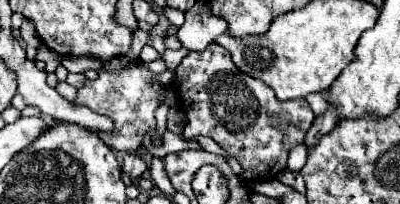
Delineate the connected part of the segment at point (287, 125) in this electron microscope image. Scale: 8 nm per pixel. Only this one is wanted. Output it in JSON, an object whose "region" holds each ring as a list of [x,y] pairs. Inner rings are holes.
{"region":[[[217,44],[203,52],[189,52],[175,70],[173,86],[181,100],[179,106],[187,116],[185,140],[193,140],[199,134],[213,138],[241,164],[247,180],[275,178],[277,172],[285,170],[289,150],[303,144],[315,120],[307,100],[277,100],[267,84],[243,74],[233,64],[231,54]]]}

